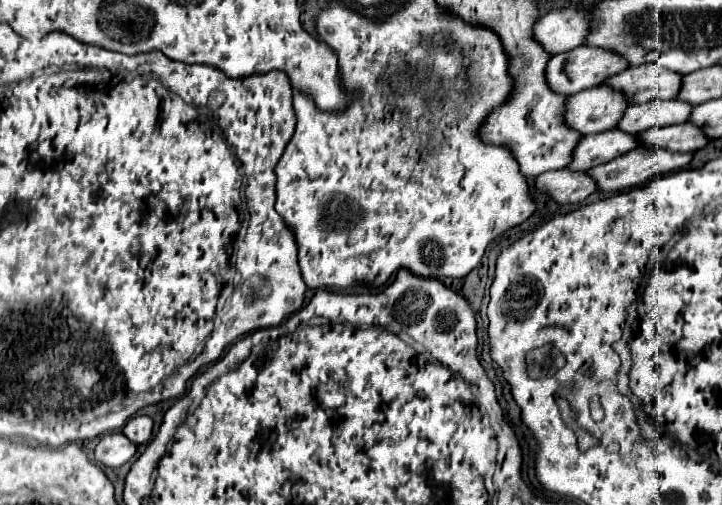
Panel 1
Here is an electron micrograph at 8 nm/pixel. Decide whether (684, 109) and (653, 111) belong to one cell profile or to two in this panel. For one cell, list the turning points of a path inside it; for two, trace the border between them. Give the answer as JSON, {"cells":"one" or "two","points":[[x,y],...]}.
{"cells":"one","points":[[668,111]]}

